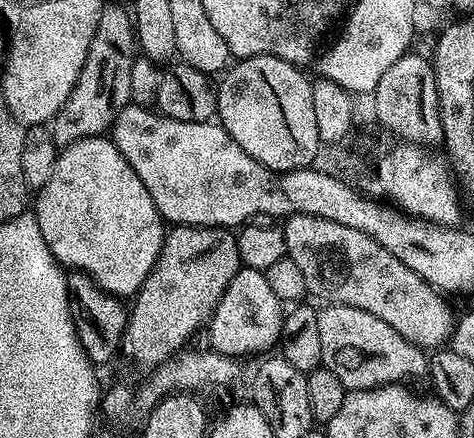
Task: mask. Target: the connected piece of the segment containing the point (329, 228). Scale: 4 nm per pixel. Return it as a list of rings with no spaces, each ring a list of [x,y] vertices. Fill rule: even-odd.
[[[294,213],[292,217],[286,218],[282,222],[281,228],[285,235],[285,247],[287,248],[286,258],[297,263],[298,270],[301,271],[302,278],[305,279],[305,287],[307,293],[312,297],[320,297],[320,302],[330,303],[333,305],[348,305],[349,307],[361,307],[361,311],[369,311],[369,315],[377,315],[377,319],[385,319],[385,323],[389,323],[389,327],[393,327],[393,331],[397,331],[397,335],[401,335],[409,343],[418,345],[424,351],[434,350],[436,347],[442,346],[444,343],[450,342],[451,331],[455,327],[457,320],[456,314],[451,314],[451,309],[447,306],[443,299],[444,294],[440,290],[435,289],[432,285],[428,285],[425,279],[421,279],[421,275],[417,275],[405,263],[401,263],[401,259],[397,259],[397,255],[393,255],[385,247],[381,247],[381,243],[377,243],[368,233],[357,231],[353,227],[345,227],[341,223],[337,223],[333,219],[321,219],[313,215],[305,215],[304,213]]]

